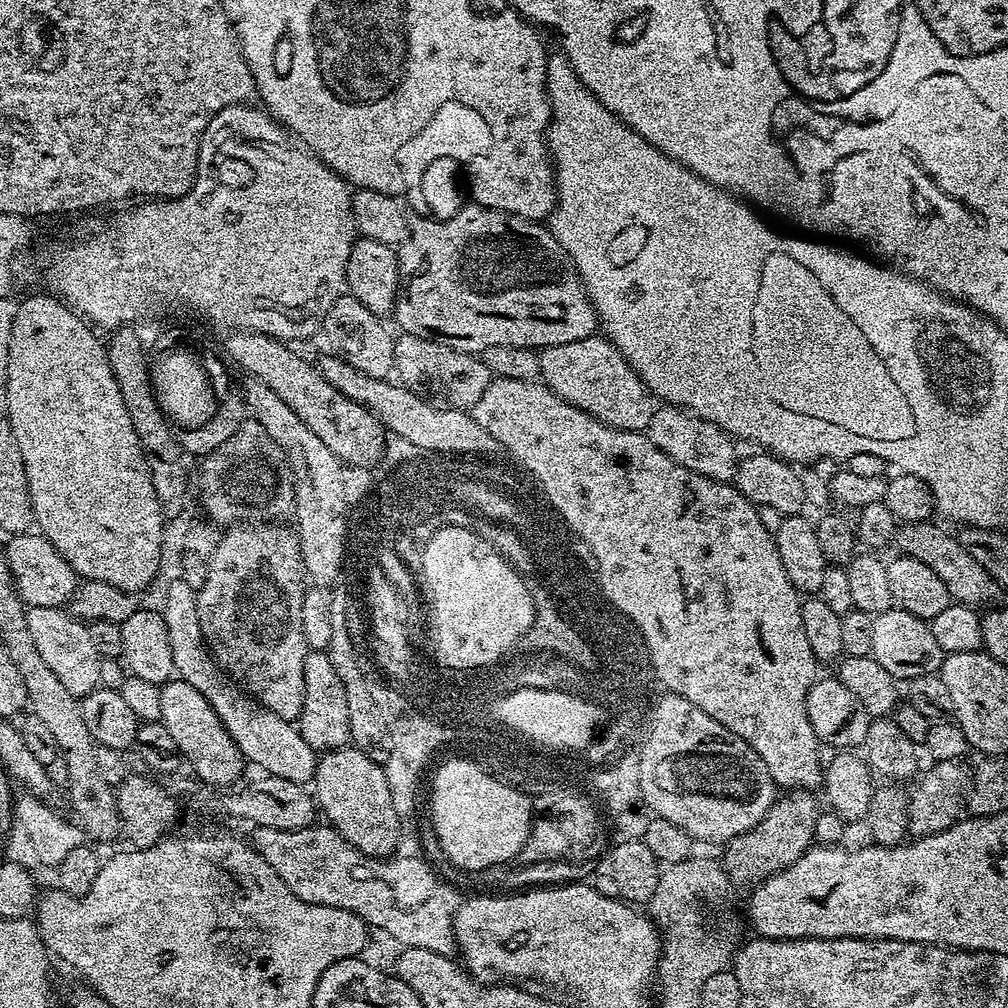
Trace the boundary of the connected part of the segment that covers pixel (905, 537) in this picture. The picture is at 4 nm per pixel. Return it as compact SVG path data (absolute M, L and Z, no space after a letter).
M923 520L913 524L900 524L895 529L895 546L897 553L913 556L918 558L918 562L930 566L930 570L938 574L938 579L957 604L968 604L977 610L984 610L989 606L999 605L1003 601L1000 599L1006 596L1005 589L975 561L959 539L953 534L951 536L946 529L939 528L936 522Z

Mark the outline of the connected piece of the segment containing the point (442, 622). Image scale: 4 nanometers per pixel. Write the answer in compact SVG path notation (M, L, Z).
M449 526L436 530L433 536L427 537L424 554L420 557L419 562L419 567L421 569L424 568L424 584L428 587L428 596L432 599L430 624L436 627L436 632L440 632L440 649L442 650L442 655L444 655L443 661L448 660L448 664L485 664L486 662L496 664L499 661L499 656L506 655L515 644L517 647L518 638L523 638L528 633L528 628L532 625L532 620L536 616L536 608L532 604L531 594L524 585L520 573L512 567L508 560L493 545L492 549L478 533L472 531L476 530L468 526Z

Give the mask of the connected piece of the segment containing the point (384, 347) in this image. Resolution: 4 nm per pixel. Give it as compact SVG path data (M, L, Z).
M351 294L340 296L334 306L327 311L321 324L322 336L325 336L333 355L346 361L360 373L368 377L387 379L396 366L395 337L384 326L385 321L374 315L362 302L358 302Z

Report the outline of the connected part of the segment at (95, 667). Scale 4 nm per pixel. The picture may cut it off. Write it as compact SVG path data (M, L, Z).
M38 606L28 608L26 626L30 626L30 635L34 638L34 646L38 646L38 654L42 654L46 666L54 670L54 674L62 681L62 686L70 690L70 694L83 698L100 687L102 658L98 650L94 650L90 630L85 621L76 619L63 607Z

